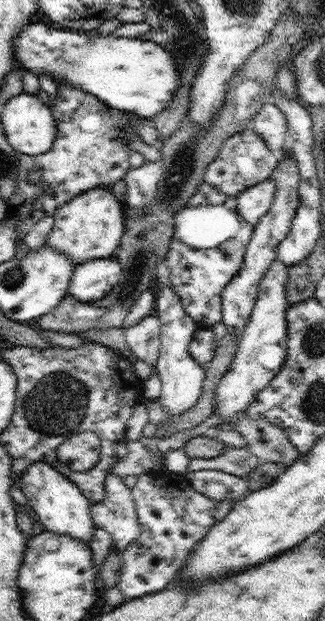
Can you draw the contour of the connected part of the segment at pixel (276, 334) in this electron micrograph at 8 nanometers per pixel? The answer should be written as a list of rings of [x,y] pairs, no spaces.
[[[276,259],[264,278],[260,282],[258,297],[250,320],[238,341],[239,349],[234,354],[229,369],[224,373],[222,381],[216,387],[216,406],[214,412],[222,418],[220,427],[234,429],[238,422],[238,415],[247,412],[250,403],[256,400],[256,394],[263,390],[274,376],[282,370],[282,364],[288,356],[288,328],[286,321],[286,281],[288,281],[287,267],[282,261]]]

